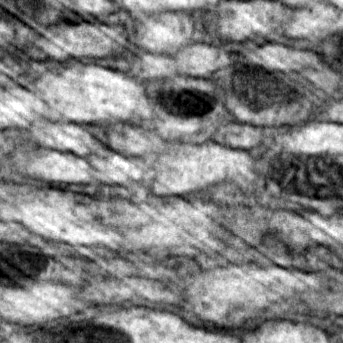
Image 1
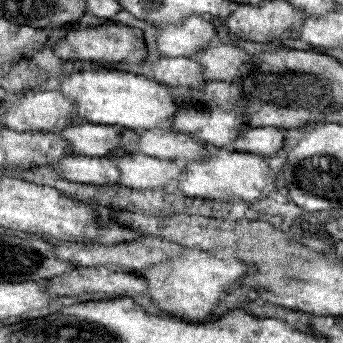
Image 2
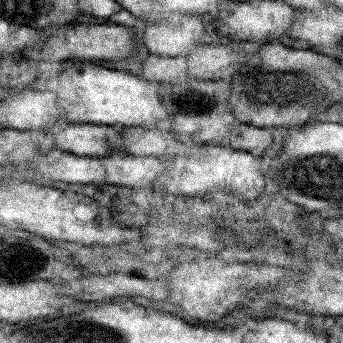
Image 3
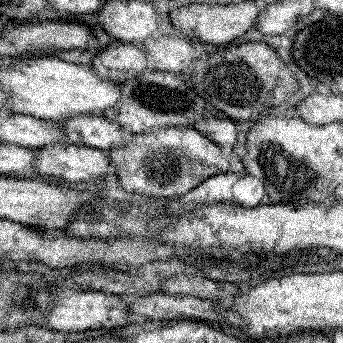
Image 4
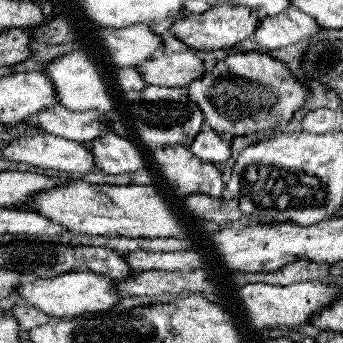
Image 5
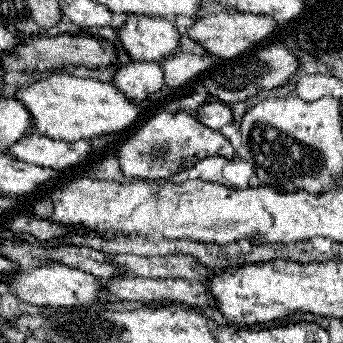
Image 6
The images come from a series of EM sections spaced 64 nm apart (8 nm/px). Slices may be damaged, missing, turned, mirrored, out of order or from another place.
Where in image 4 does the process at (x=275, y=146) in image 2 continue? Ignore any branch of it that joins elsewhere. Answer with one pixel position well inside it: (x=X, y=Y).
(x=219, y=131)

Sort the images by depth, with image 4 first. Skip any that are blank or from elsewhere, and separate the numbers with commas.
4, 6, 5, 1, 3, 2

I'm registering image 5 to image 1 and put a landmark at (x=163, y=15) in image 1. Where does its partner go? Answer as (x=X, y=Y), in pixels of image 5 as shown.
(x=133, y=32)

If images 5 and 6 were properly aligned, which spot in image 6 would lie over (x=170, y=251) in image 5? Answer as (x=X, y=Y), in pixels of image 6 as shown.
(x=134, y=252)

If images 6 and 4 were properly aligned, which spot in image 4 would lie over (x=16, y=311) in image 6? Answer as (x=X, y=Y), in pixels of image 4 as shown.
(x=33, y=339)

